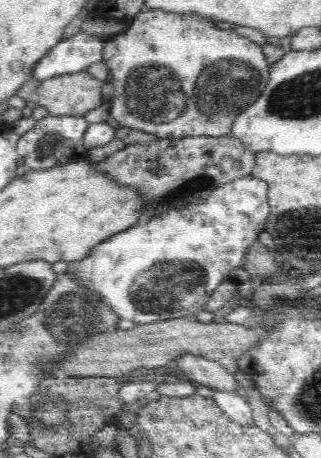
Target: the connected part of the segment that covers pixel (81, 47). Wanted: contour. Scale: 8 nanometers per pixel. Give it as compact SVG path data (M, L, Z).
M82 33L62 39L35 65L31 79L42 81L65 73L86 70L93 63L103 61L104 45L104 39Z

